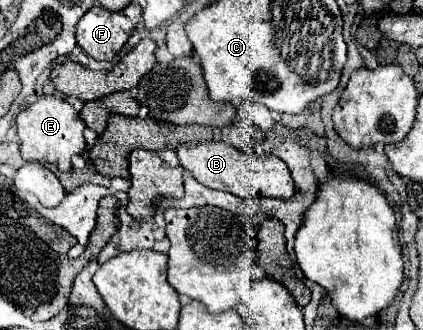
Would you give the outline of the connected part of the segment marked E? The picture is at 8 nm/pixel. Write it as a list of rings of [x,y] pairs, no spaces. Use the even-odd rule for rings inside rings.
[[[41,96],[35,104],[27,106],[17,114],[17,134],[21,140],[21,156],[31,162],[43,162],[53,164],[61,172],[71,170],[71,156],[81,154],[85,150],[85,138],[83,138],[85,122],[79,118],[79,112],[73,110],[73,106],[55,96]]]

